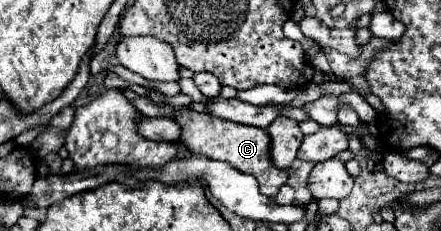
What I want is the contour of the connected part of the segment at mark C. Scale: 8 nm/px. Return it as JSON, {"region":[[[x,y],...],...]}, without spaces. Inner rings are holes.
{"region":[[[177,109],[175,121],[183,129],[181,143],[191,153],[231,163],[237,171],[253,175],[259,181],[259,187],[261,187],[261,191],[267,197],[275,197],[279,187],[289,179],[289,169],[279,169],[271,161],[271,155],[269,155],[271,139],[269,139],[265,129],[257,129],[257,127],[251,127],[251,125],[239,125],[239,123],[231,123],[231,121],[223,121],[219,117],[211,117],[207,113],[197,113],[197,111],[191,111],[191,109]]]}

